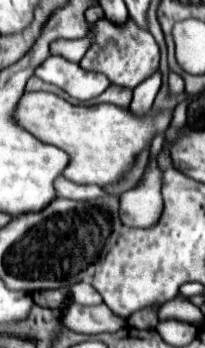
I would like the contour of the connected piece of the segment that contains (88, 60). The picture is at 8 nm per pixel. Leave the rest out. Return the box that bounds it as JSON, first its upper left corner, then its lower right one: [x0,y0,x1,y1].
[80,20,160,88]

